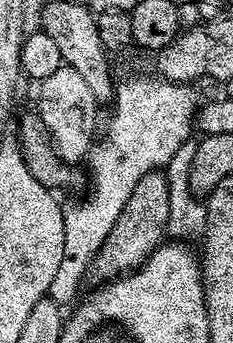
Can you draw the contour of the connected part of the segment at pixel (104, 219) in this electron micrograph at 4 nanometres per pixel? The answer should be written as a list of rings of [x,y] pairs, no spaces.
[[[150,75],[135,76],[116,87],[107,137],[103,144],[102,140],[96,143],[89,153],[91,196],[62,205],[65,250],[61,253],[57,275],[53,282],[49,282],[47,291],[50,300],[61,306],[76,303],[80,295],[79,283],[88,277],[95,255],[101,250],[106,235],[112,230],[137,182],[143,175],[166,169],[169,158],[181,150],[185,141],[192,139],[197,111],[194,87]]]

